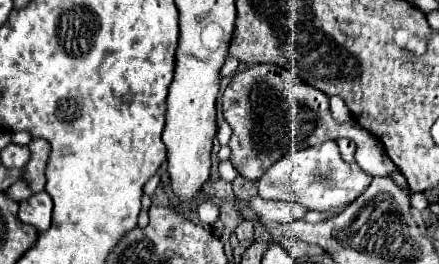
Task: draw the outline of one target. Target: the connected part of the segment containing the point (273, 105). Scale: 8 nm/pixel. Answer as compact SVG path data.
M255 64L237 72L223 94L223 116L233 128L229 140L231 162L237 172L249 180L259 180L271 164L283 154L303 150L325 140L351 138L356 144L356 163L371 176L389 176L395 164L385 154L373 134L367 134L357 122L337 122L329 110L329 96L301 82L289 70L273 64Z

